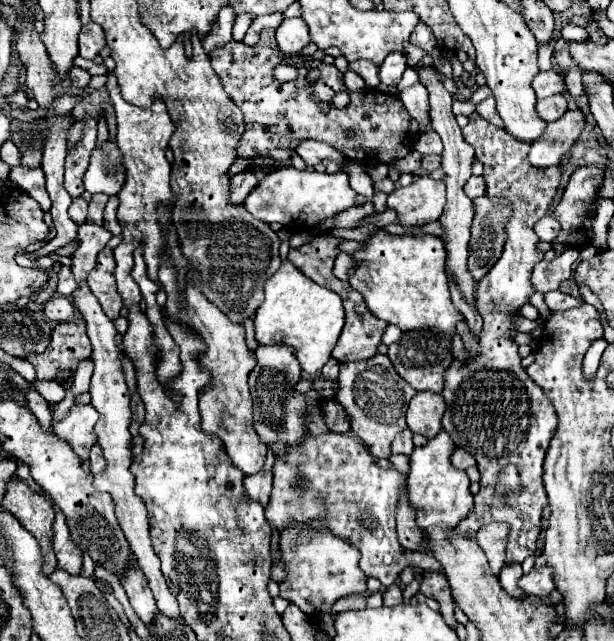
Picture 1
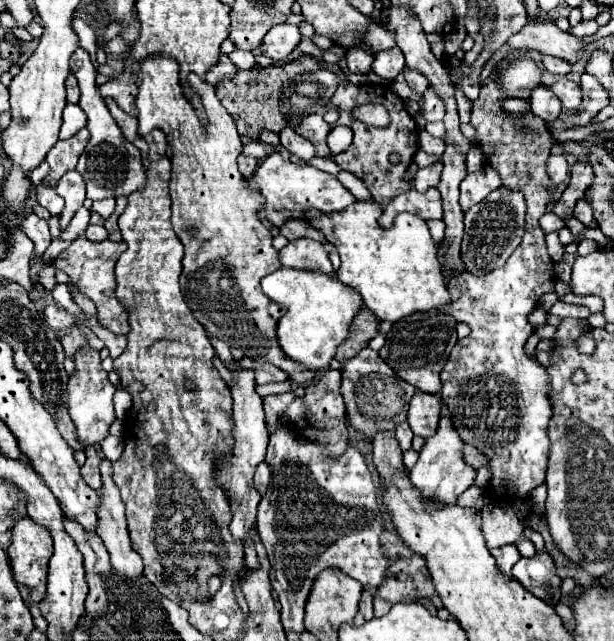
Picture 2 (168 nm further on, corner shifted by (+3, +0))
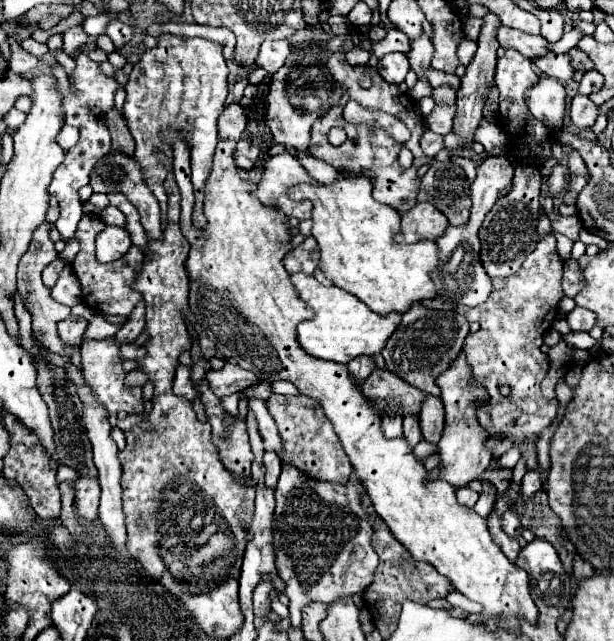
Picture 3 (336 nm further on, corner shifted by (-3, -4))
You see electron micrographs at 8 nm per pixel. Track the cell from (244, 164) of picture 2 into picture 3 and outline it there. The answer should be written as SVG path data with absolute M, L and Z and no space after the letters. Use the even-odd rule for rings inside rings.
M241 138L237 142L237 146L235 146L235 154L237 154L235 156L237 166L243 168L243 170L251 170L255 160L261 154L261 144L257 140L253 140L253 138Z

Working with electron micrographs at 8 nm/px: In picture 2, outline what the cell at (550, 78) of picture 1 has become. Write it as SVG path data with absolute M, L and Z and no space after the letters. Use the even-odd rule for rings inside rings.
M561 80L549 86L549 90L563 102L563 108L569 112L575 112L581 104L581 90L579 84L571 82L571 80Z

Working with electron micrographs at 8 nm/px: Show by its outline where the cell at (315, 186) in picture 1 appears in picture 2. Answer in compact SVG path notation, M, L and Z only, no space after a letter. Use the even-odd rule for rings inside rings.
M277 152L269 154L261 166L257 168L257 172L253 174L253 180L249 180L251 188L257 188L261 192L261 196L265 198L265 206L263 210L257 212L257 216L261 220L269 220L273 226L281 228L287 220L299 220L307 214L307 208L315 208L323 214L331 214L331 212L339 212L345 210L347 206L355 204L355 196L331 174L317 170L313 166L305 166L299 168L289 160L283 160Z

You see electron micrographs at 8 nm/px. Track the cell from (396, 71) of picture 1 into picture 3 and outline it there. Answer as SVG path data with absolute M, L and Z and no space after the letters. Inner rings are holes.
M391 52L379 60L377 70L385 82L401 84L409 72L409 60L403 52Z

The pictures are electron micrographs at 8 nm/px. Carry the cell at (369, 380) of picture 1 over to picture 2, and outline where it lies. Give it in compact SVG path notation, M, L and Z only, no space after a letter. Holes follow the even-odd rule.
M363 348L357 356L353 356L351 360L345 360L341 364L341 374L343 374L341 396L345 400L347 420L355 432L363 434L363 438L367 438L371 442L375 438L375 434L393 432L401 422L405 422L407 408L409 408L415 388L411 384L407 384L405 380L401 380L381 360L381 356L375 350Z

